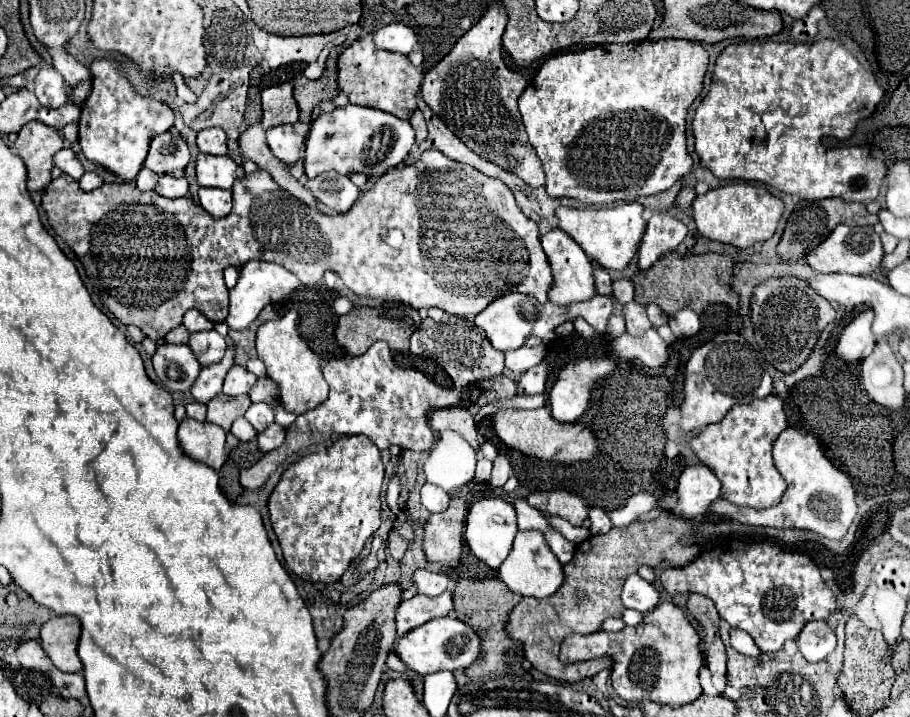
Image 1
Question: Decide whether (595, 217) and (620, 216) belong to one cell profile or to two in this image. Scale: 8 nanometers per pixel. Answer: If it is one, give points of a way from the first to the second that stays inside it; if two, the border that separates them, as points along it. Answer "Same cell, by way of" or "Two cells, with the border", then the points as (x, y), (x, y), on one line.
Same cell, by way of (608, 217)

